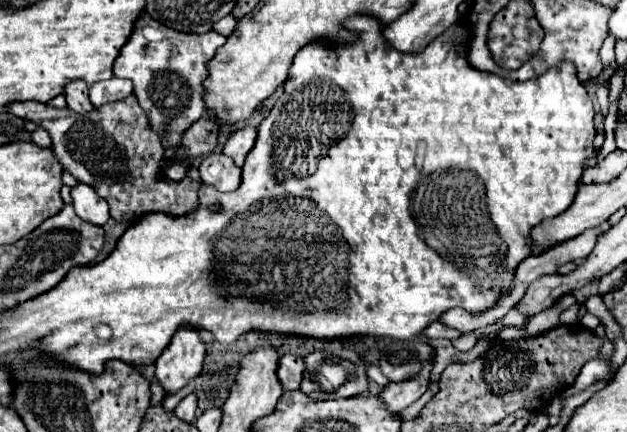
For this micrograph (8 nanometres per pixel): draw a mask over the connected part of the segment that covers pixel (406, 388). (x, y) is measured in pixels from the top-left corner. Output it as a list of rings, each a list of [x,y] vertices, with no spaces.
[[[432,351],[432,359],[422,363],[420,373],[416,373],[414,377],[410,377],[406,381],[388,383],[386,389],[378,395],[390,411],[396,411],[396,413],[404,411],[408,405],[412,405],[414,401],[418,401],[426,393],[428,383],[430,383],[430,371],[434,365],[434,355],[436,355],[436,351]]]

